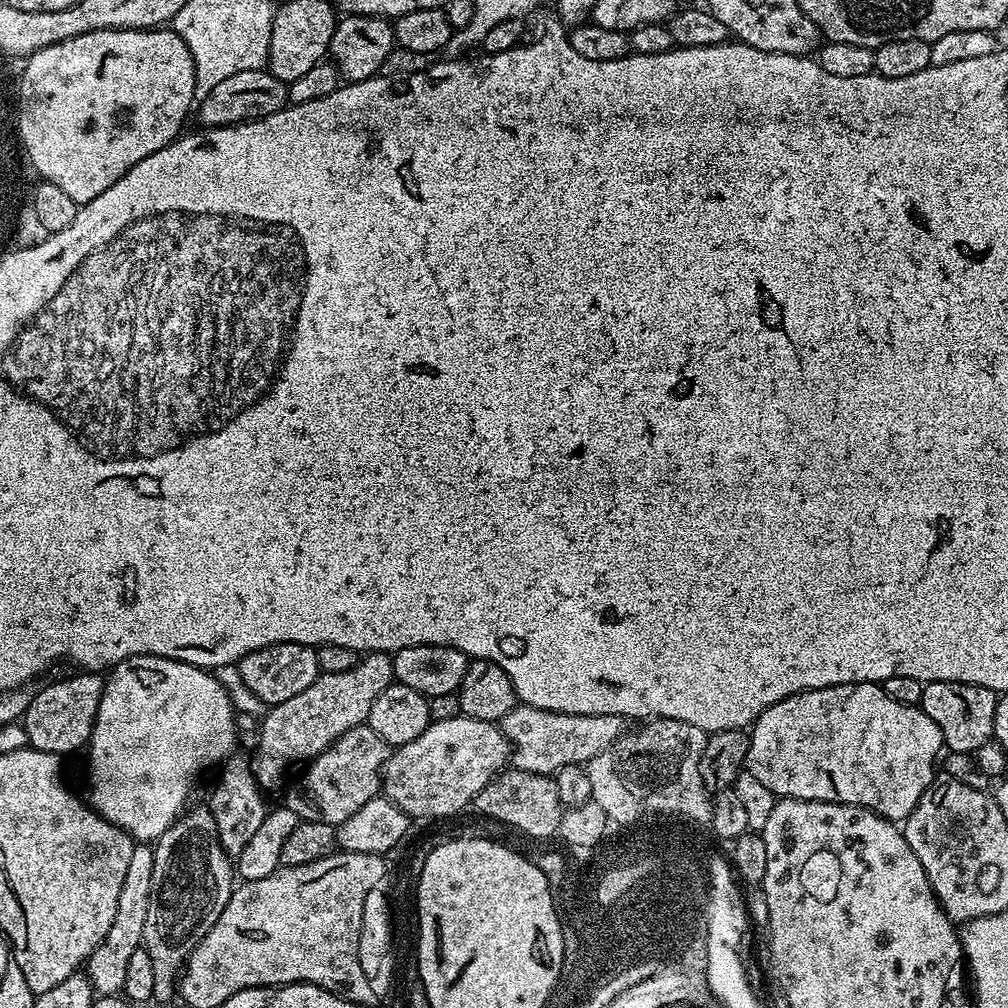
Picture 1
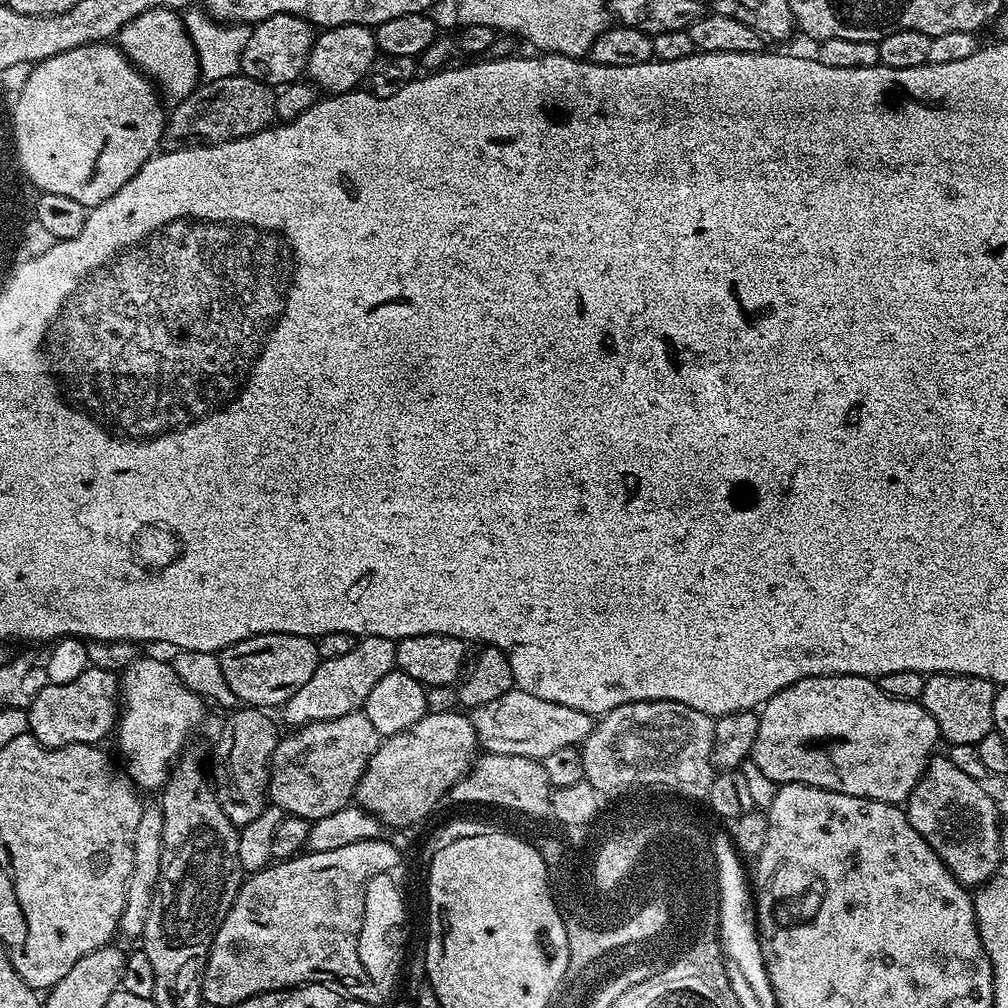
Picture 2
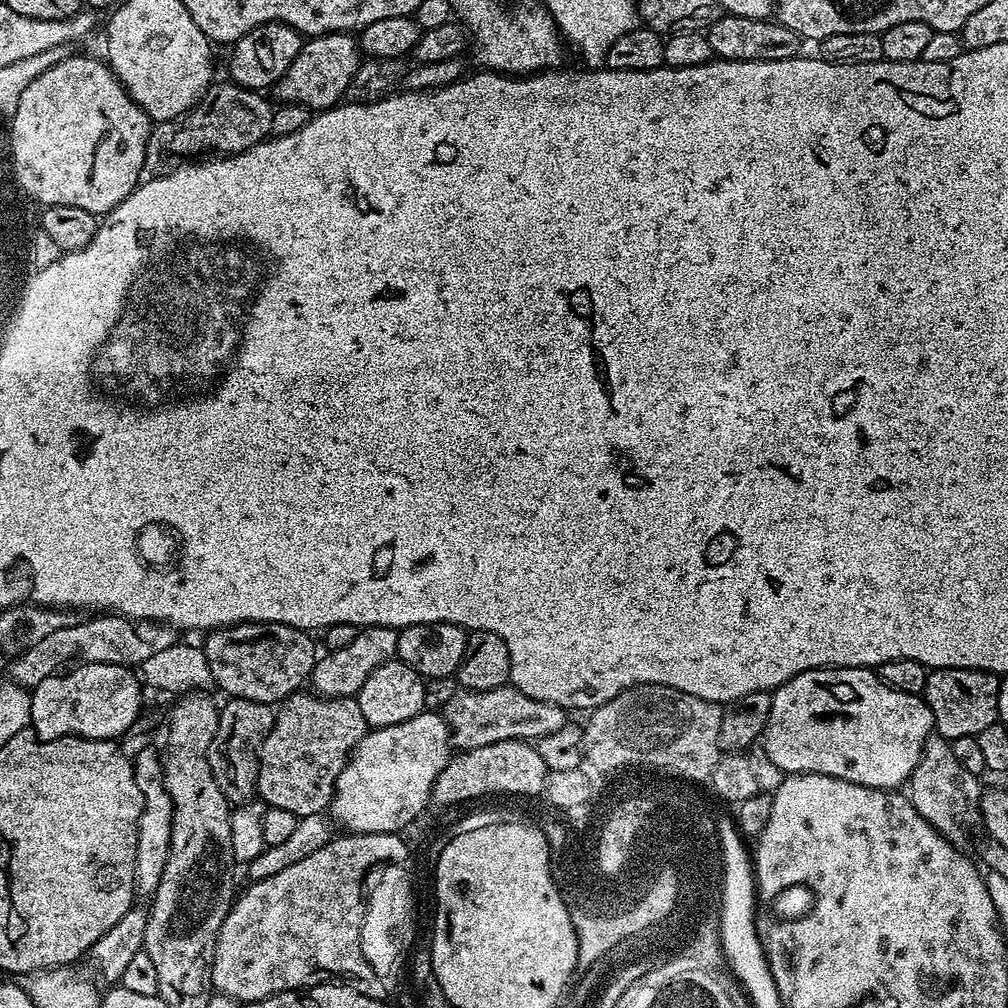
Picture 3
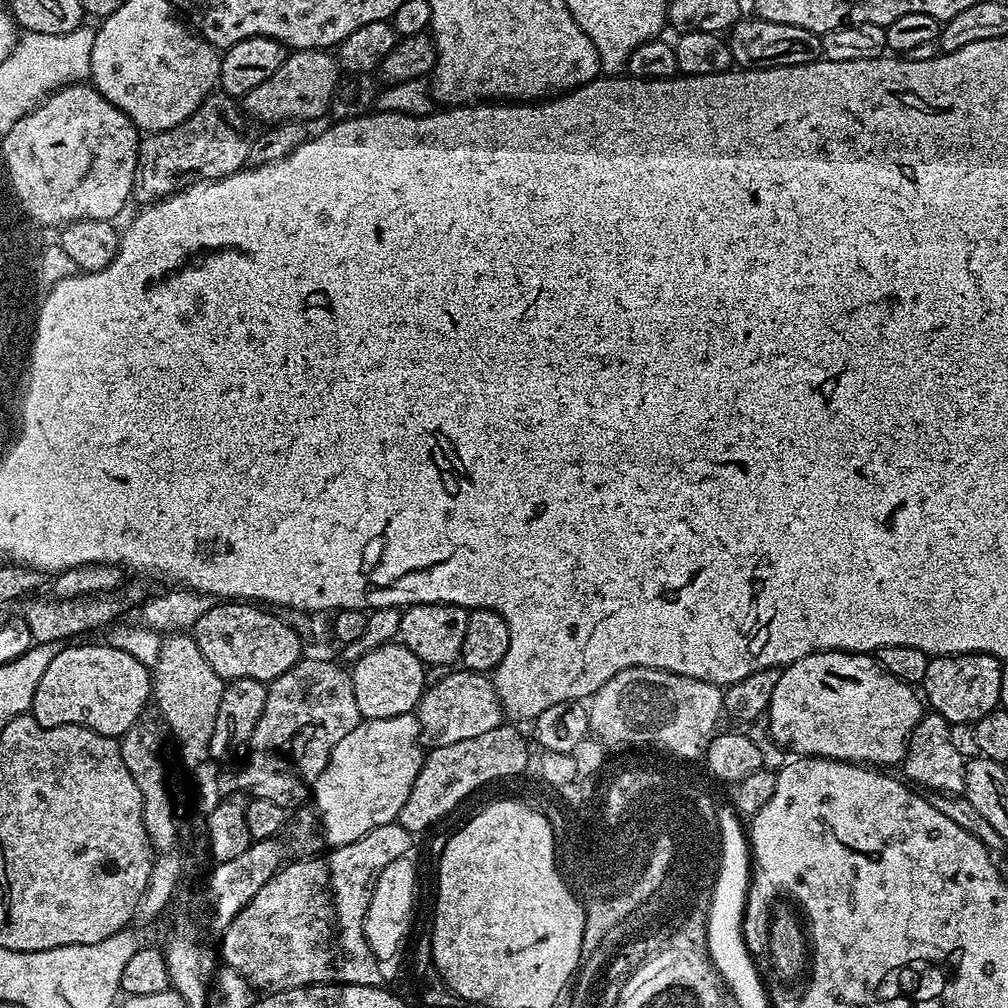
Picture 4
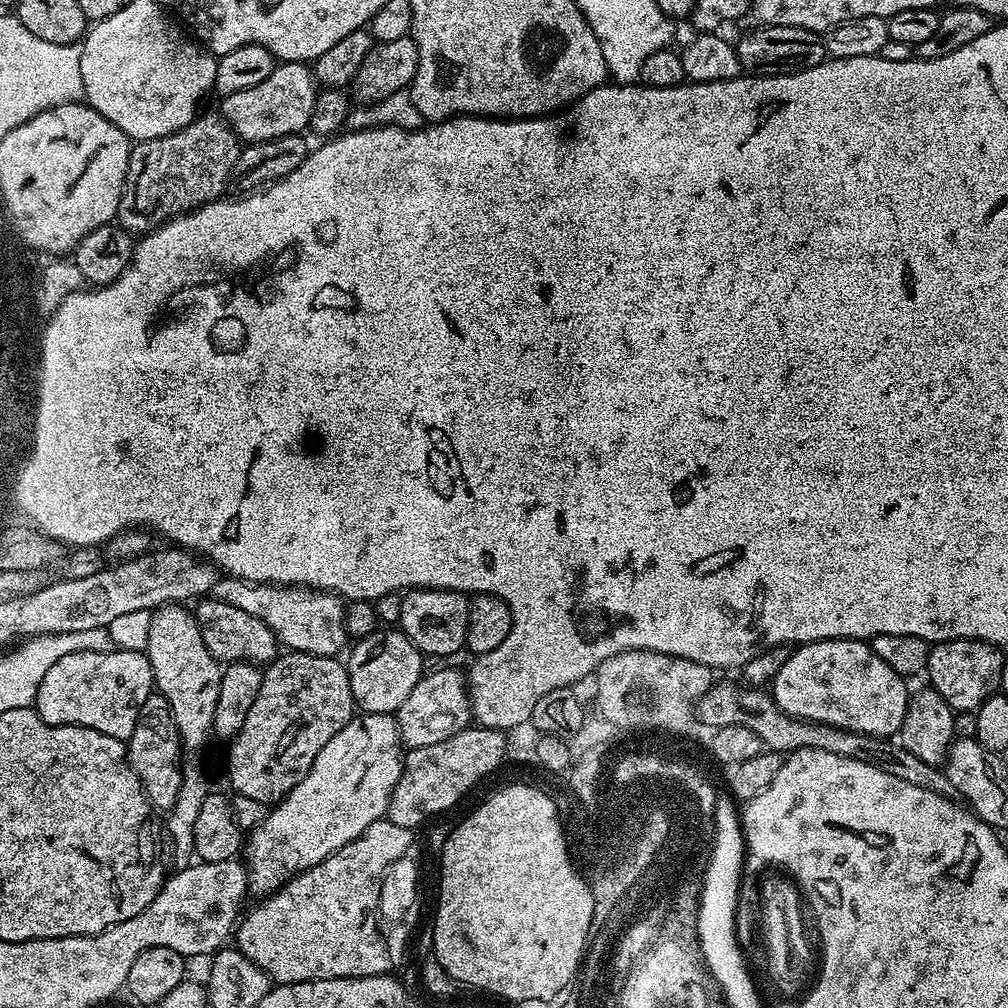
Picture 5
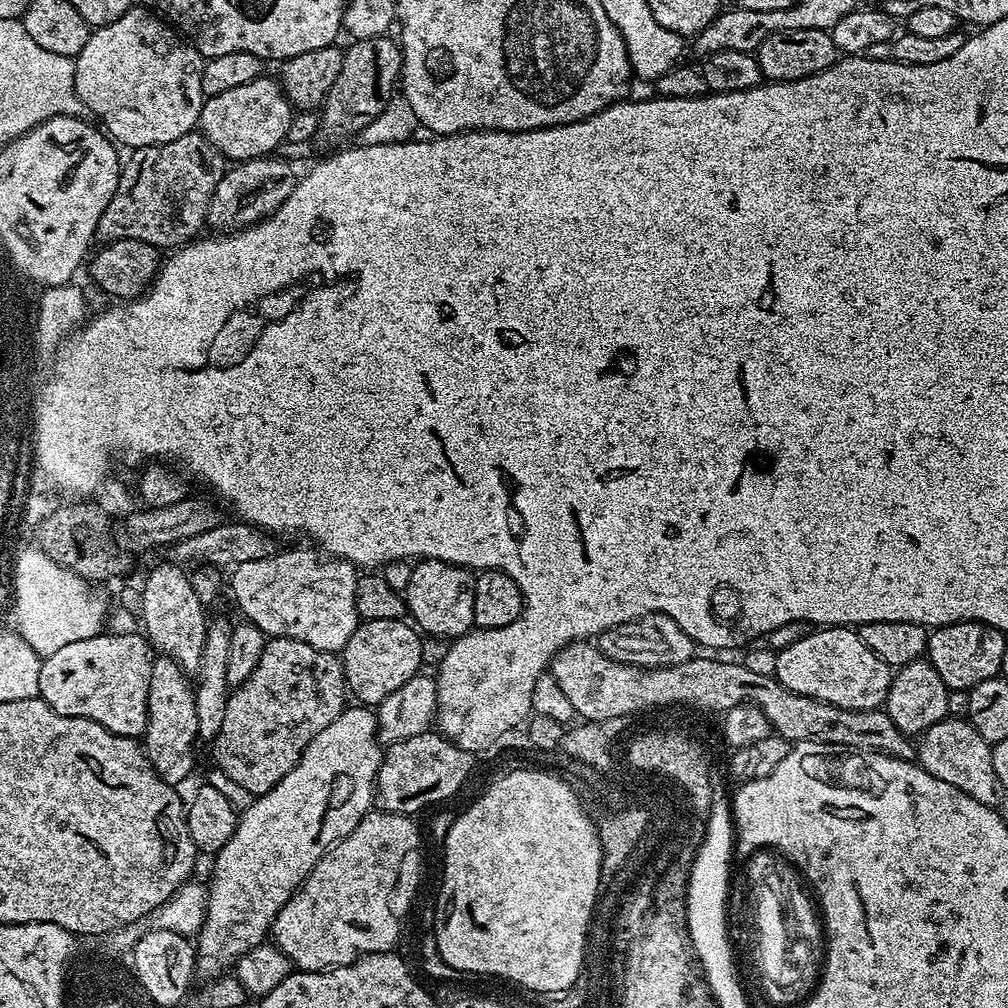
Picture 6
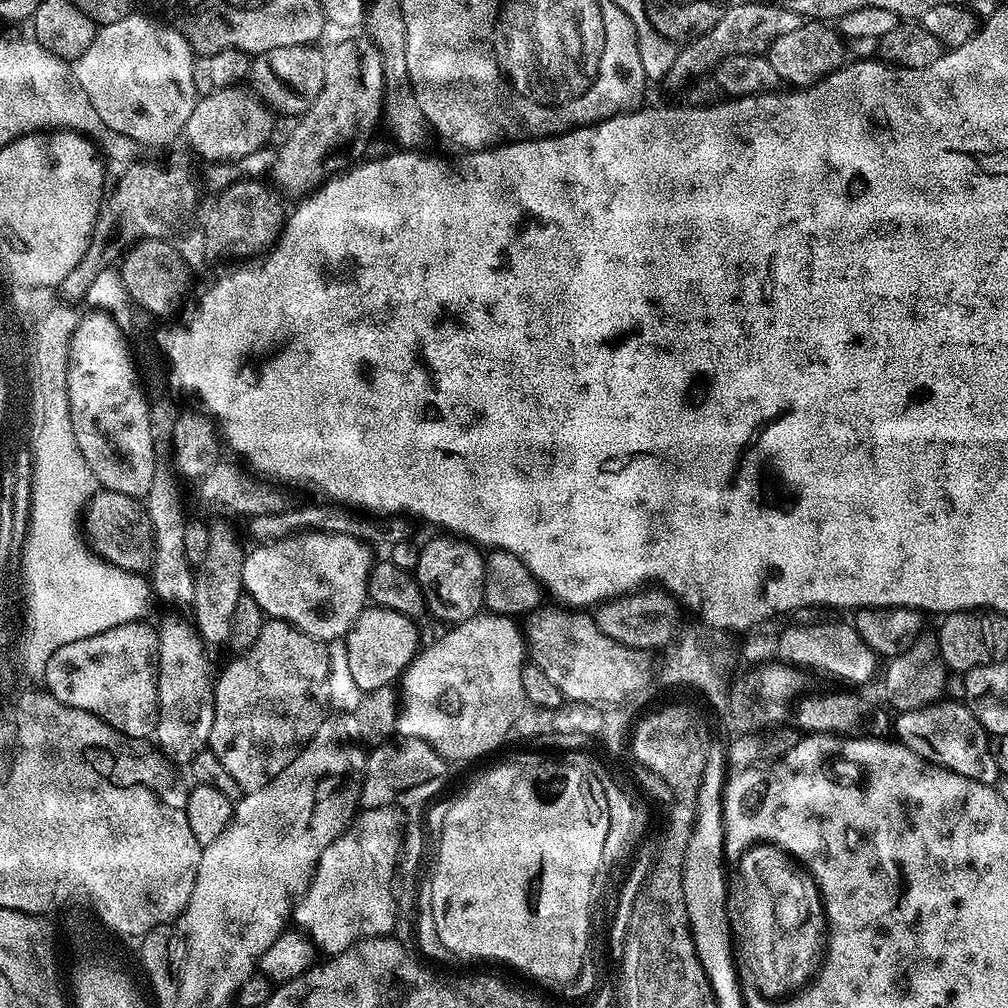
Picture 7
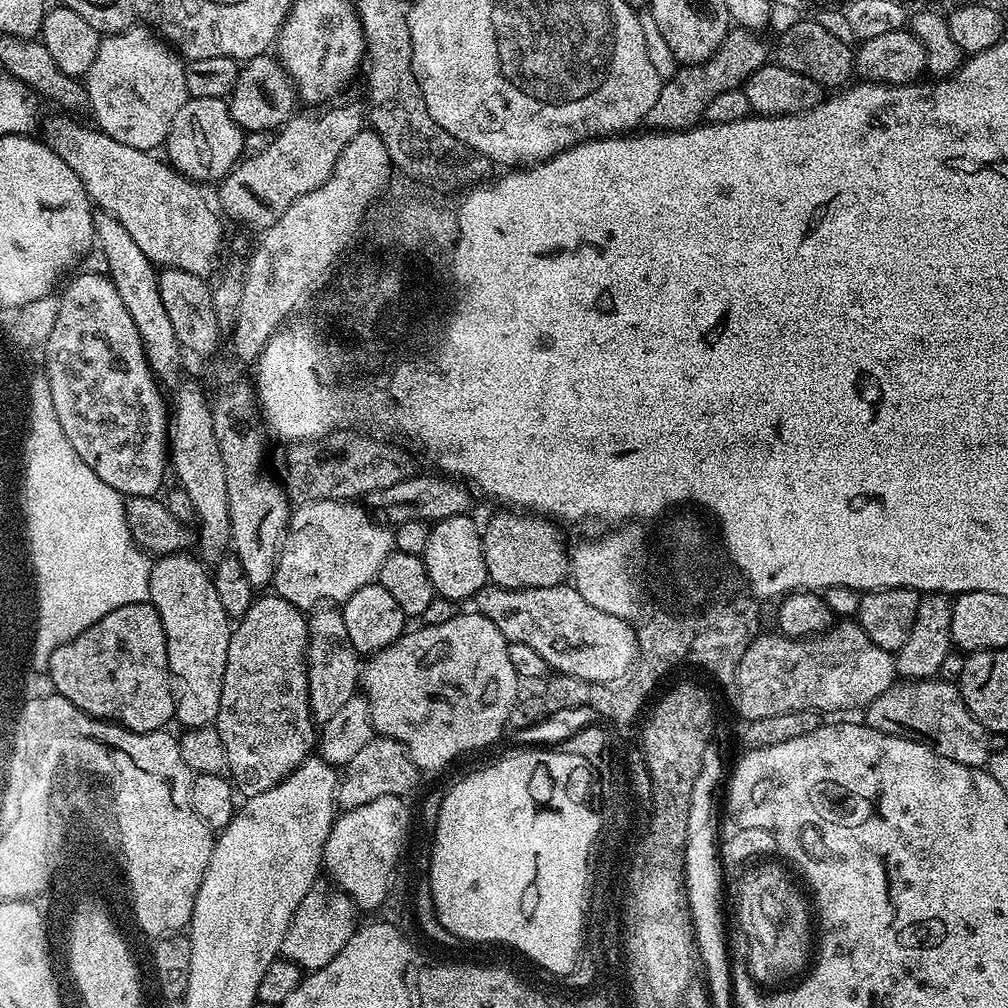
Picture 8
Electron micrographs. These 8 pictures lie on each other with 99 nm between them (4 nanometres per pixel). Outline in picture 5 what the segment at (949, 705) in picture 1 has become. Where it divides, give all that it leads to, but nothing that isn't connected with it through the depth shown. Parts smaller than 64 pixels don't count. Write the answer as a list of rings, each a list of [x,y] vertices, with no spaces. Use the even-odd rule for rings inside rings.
[[[947,640],[930,647],[927,683],[949,704],[953,713],[975,712],[986,698],[997,695],[1006,660],[999,647],[981,640]]]

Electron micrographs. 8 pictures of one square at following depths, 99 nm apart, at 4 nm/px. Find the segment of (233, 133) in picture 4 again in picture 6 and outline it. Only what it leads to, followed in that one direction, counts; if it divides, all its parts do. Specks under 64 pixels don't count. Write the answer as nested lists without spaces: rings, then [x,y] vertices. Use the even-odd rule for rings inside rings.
[[[193,130],[182,134],[182,138],[174,138],[174,142],[137,148],[129,156],[132,157],[129,160],[127,157],[120,169],[120,181],[114,190],[114,198],[110,198],[110,206],[106,206],[102,218],[98,218],[97,237],[104,242],[125,238],[141,240],[161,250],[175,250],[197,239],[206,228],[214,186],[218,186],[226,171],[226,158],[218,146],[207,140],[203,132]]]

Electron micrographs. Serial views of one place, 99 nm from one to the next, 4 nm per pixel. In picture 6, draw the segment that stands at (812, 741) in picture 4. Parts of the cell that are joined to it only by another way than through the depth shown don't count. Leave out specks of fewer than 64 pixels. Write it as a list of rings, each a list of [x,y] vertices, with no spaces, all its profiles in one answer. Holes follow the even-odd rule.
[[[820,626],[808,630],[776,656],[776,680],[794,694],[809,696],[846,710],[885,707],[892,685],[893,669],[862,642],[859,631],[848,626]]]

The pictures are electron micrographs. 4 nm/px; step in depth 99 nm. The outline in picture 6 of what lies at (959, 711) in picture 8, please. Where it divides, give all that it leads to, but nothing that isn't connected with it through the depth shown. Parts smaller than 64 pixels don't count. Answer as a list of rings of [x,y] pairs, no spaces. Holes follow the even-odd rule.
[[[945,718],[934,726],[930,726],[918,740],[918,763],[934,778],[942,778],[942,782],[950,782],[950,786],[958,786],[970,798],[983,804],[999,805],[1005,799],[1006,791],[994,770],[992,747],[967,718],[953,720]]]

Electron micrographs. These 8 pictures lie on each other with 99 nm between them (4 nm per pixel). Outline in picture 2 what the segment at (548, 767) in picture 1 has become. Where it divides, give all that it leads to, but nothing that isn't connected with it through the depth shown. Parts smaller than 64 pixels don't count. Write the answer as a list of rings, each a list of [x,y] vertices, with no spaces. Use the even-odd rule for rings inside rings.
[[[517,687],[502,694],[502,698],[494,698],[494,702],[486,702],[486,706],[471,709],[470,719],[476,731],[477,745],[485,753],[525,756],[537,762],[543,762],[559,748],[583,745],[594,727],[589,713],[546,702],[546,698],[534,698],[534,694],[526,694]]]

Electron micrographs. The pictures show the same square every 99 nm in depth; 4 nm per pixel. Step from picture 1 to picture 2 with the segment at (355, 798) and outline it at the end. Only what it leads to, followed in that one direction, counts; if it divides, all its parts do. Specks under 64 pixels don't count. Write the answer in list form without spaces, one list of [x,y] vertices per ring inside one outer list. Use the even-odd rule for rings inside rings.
[[[354,711],[333,720],[314,721],[289,731],[288,737],[281,739],[276,745],[270,771],[268,773],[268,800],[290,816],[301,816],[307,820],[321,820],[326,814],[334,814],[334,810],[342,810],[353,803],[356,787],[376,752],[382,738],[370,726],[370,718],[364,711]]]

